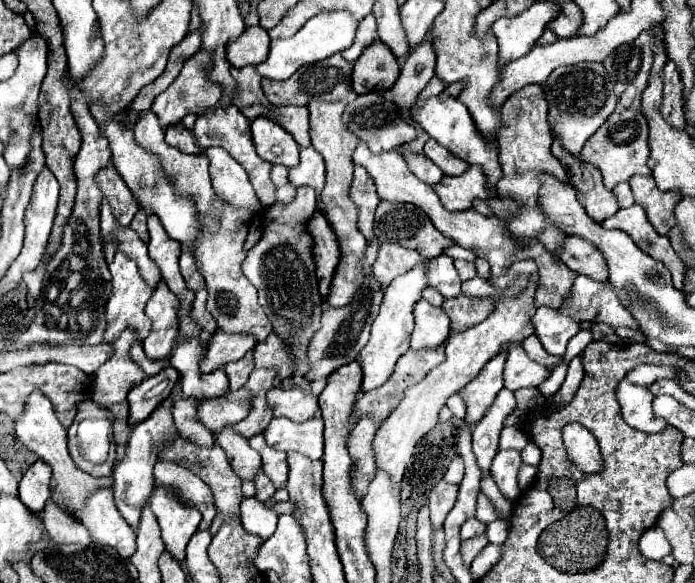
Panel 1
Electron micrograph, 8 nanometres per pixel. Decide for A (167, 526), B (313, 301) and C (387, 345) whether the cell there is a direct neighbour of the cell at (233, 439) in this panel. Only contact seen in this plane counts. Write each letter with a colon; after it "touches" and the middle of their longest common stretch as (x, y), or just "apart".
A: apart
B: apart
C: apart

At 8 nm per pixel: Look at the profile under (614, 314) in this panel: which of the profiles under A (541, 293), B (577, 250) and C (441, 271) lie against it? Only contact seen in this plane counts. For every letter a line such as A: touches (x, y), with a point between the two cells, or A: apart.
A: touches (568, 292)
B: touches (591, 277)
C: apart

